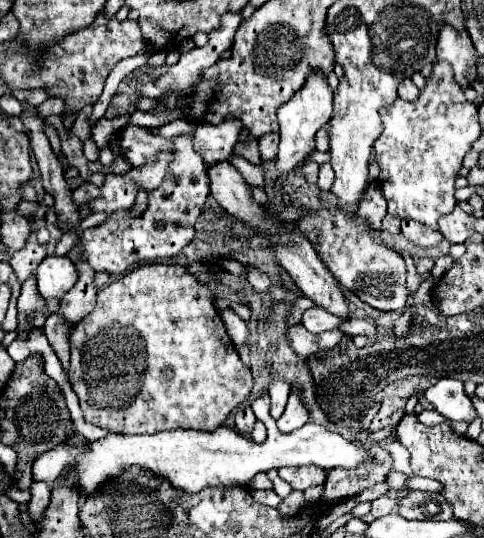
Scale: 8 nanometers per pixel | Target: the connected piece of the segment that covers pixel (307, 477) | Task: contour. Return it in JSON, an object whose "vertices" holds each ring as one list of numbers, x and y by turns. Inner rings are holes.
{"vertices":[[307,465,307,467,281,467,281,469,277,469,277,473,279,473,279,477,283,481,287,481,293,489,299,489,299,491,305,491,309,487,325,483,325,471,315,467,315,465]]}

